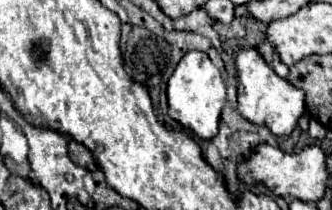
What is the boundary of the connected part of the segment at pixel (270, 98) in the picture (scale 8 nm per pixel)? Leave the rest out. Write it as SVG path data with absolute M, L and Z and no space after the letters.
M258 49L238 51L236 57L238 69L238 111L250 123L266 125L274 135L288 137L298 125L300 115L306 111L304 91L296 89L290 81L276 75L276 71L262 59Z

